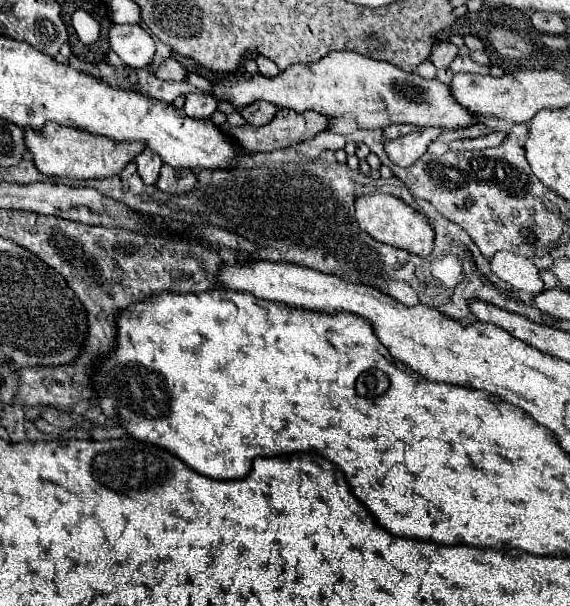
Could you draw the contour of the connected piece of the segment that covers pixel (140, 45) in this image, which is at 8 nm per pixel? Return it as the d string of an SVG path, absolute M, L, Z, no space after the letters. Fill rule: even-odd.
M114 25L110 29L112 51L132 69L148 67L154 61L154 39L140 25Z

